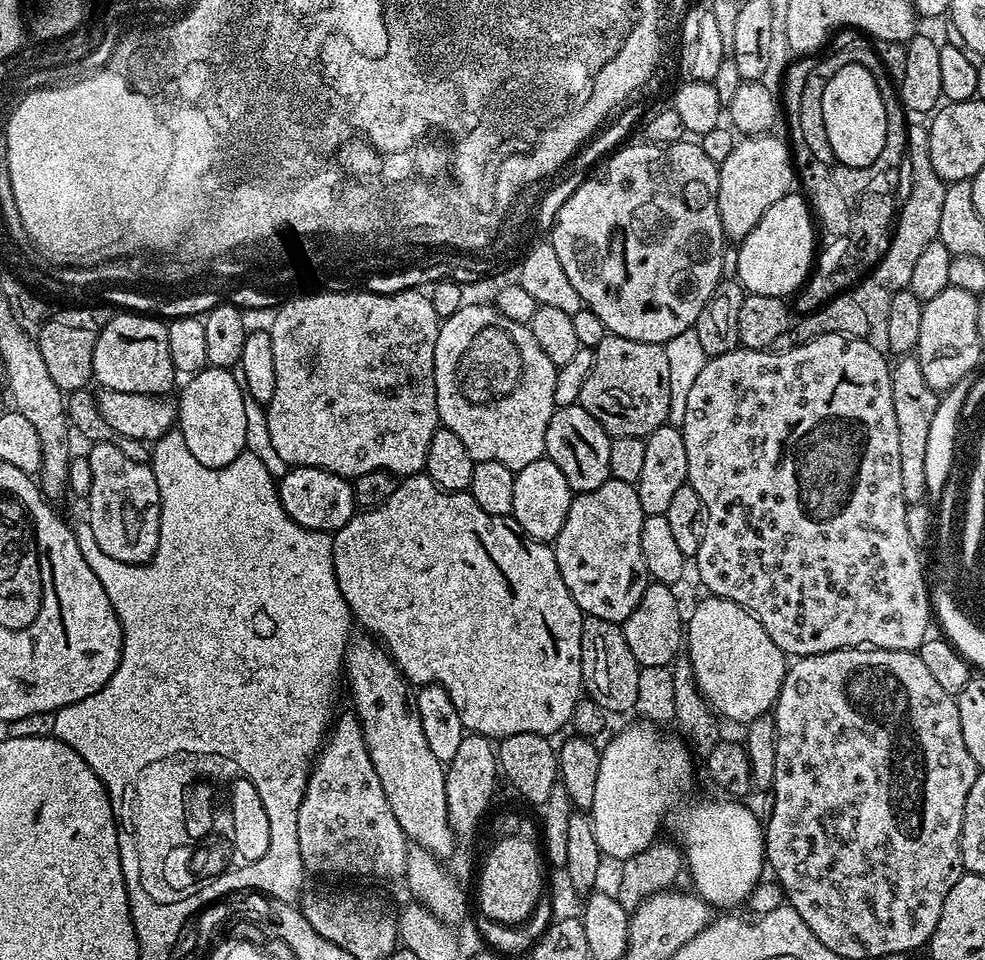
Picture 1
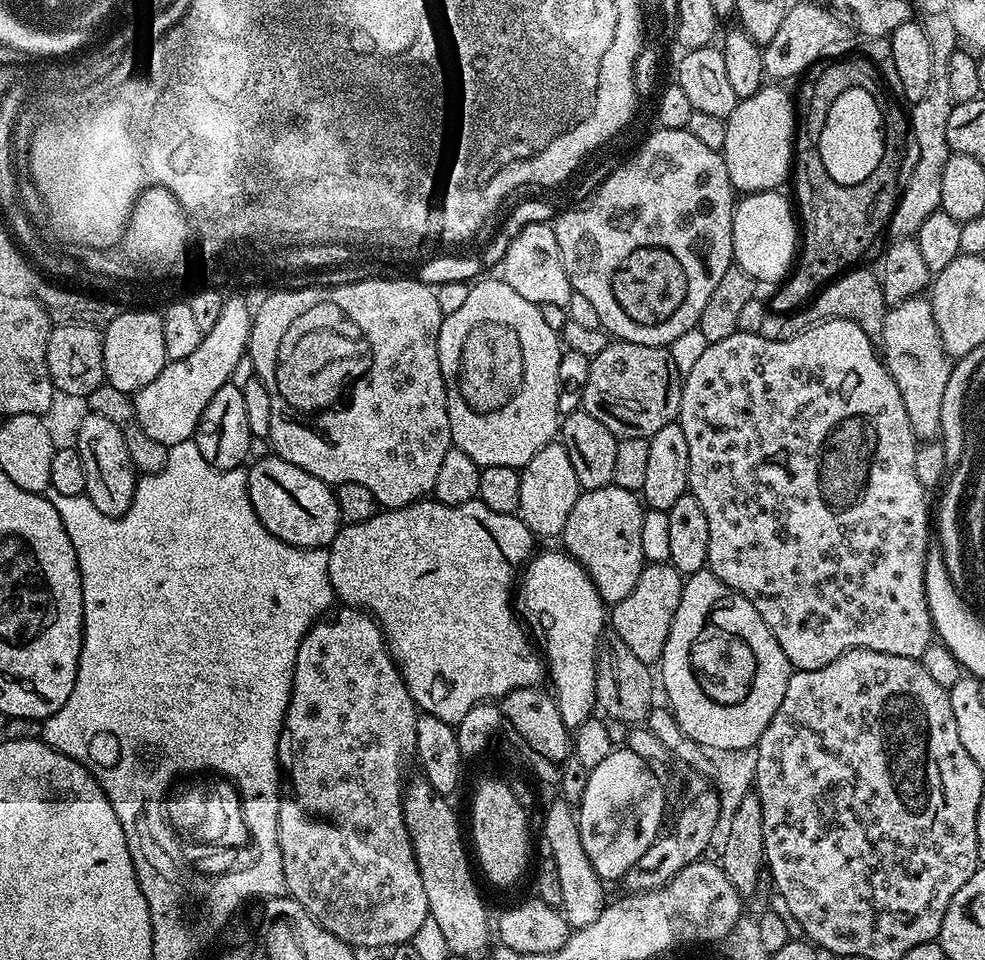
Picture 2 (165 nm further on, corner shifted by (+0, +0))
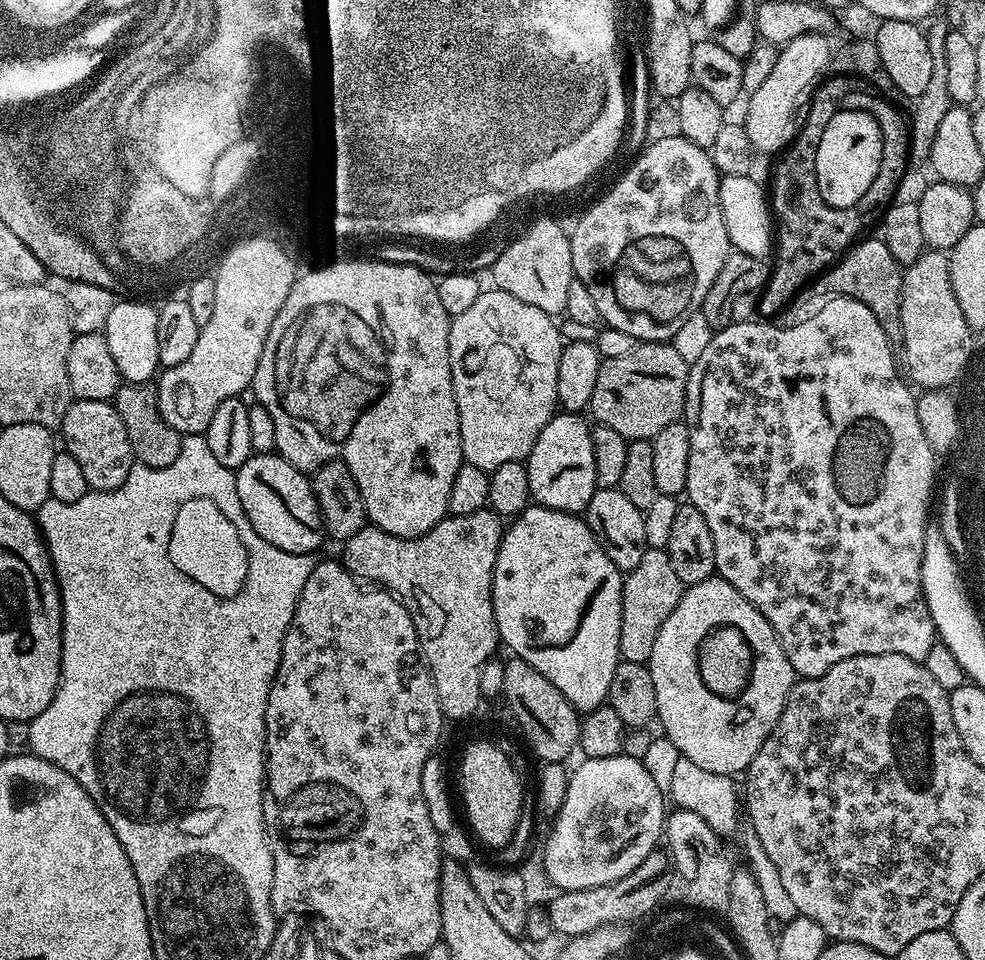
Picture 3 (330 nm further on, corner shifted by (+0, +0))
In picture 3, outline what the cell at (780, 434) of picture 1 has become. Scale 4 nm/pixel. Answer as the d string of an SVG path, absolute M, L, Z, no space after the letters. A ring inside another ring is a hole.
M834 296L825 299L821 304L824 305L813 316L805 315L797 324L789 328L785 328L779 322L761 322L759 319L753 318L741 324L733 322L724 328L713 331L710 346L706 346L705 352L698 357L698 362L694 362L689 367L688 381L686 382L686 402L684 403L684 415L682 417L682 423L690 430L690 466L686 474L686 500L687 503L694 505L698 510L698 514L702 514L702 518L706 518L706 526L710 526L710 538L714 538L716 572L726 582L730 582L730 586L734 586L734 590L738 590L738 594L742 594L742 598L746 598L746 602L750 602L750 606L754 606L758 610L758 614L762 614L762 618L766 618L766 622L770 622L770 626L779 638L780 645L790 662L790 666L796 671L797 677L800 678L821 676L826 674L826 670L830 670L830 666L838 666L838 662L842 662L846 658L865 656L866 654L902 654L906 658L922 662L926 658L926 654L930 654L930 646L938 643L936 624L932 621L932 615L928 609L928 603L924 597L924 587L922 586L924 531L930 522L928 503L932 500L932 483L936 480L937 453L933 452L930 442L926 442L926 434L922 434L922 426L918 423L916 396L913 389L905 383L898 371L897 357L896 360L892 357L894 345L886 338L886 330L882 330L878 318L874 318L874 313L865 304L849 296Z

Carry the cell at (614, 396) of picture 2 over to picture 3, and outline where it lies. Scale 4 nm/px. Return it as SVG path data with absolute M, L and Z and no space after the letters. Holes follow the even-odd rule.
M640 342L630 354L604 360L592 395L591 419L618 430L626 441L652 441L658 430L666 430L683 417L689 367L670 342Z

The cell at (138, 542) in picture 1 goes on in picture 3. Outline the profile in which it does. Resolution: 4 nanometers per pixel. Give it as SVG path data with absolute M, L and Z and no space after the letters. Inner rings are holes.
M73 399L60 424L58 436L63 451L74 454L78 466L82 466L82 474L91 491L109 492L126 482L126 474L130 474L134 457L130 438L126 438L126 426L122 426L122 418L118 418L115 403L107 400Z

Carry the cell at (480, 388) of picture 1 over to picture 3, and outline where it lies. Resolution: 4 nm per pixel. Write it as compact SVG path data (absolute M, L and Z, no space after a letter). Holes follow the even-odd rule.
M481 291L471 307L450 320L450 366L464 458L489 474L502 462L527 461L538 434L542 434L542 426L557 415L558 358L565 345L557 321L538 306L529 306L514 294L491 291Z

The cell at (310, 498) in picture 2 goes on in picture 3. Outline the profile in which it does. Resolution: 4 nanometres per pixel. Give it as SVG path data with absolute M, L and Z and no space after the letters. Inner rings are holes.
M261 452L254 454L248 461L235 469L238 486L238 502L250 518L250 526L258 530L270 546L286 550L290 554L312 554L323 540L326 540L322 514L314 498L312 481L299 468L278 454Z

